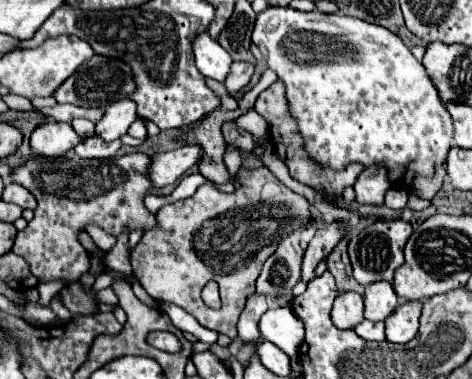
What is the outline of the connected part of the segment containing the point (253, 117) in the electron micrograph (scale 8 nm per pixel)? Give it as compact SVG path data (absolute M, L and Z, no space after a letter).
M254 109L250 110L249 113L245 113L245 115L241 115L241 117L237 117L235 123L241 129L249 131L251 135L255 135L255 137L261 137L261 139L268 138L269 125Z

